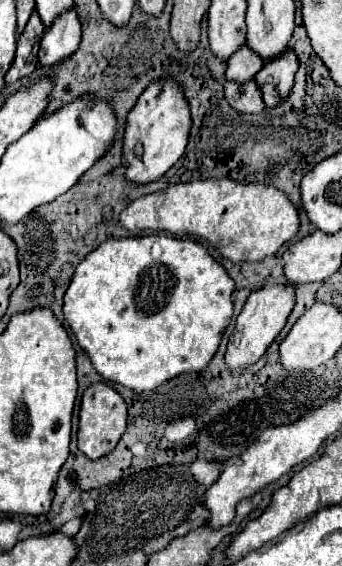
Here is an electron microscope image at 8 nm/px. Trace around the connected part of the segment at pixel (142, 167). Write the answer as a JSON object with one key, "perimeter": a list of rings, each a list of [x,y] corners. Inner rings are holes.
{"perimeter":[[[158,78],[140,94],[136,106],[128,114],[128,126],[124,134],[126,180],[134,184],[156,182],[184,154],[192,118],[190,104],[182,92],[182,86],[174,78]]]}

